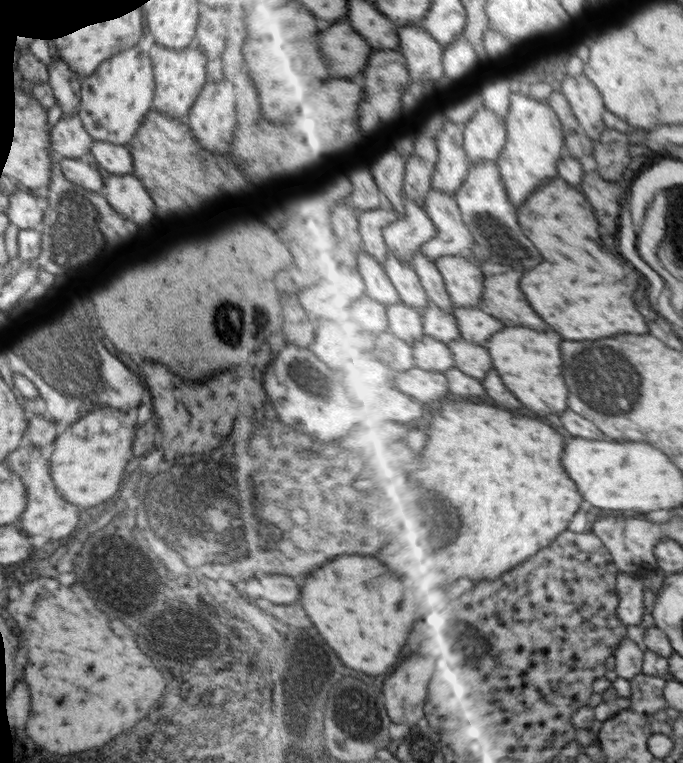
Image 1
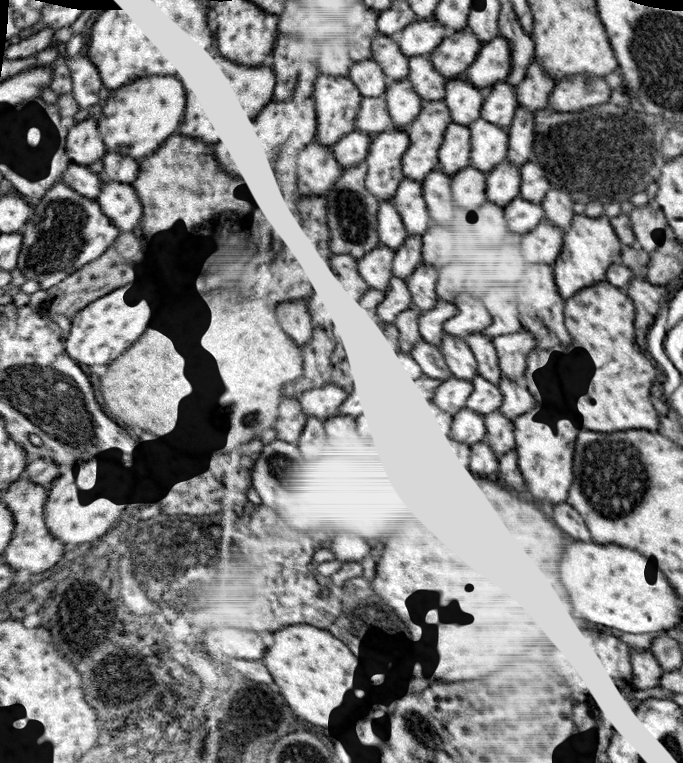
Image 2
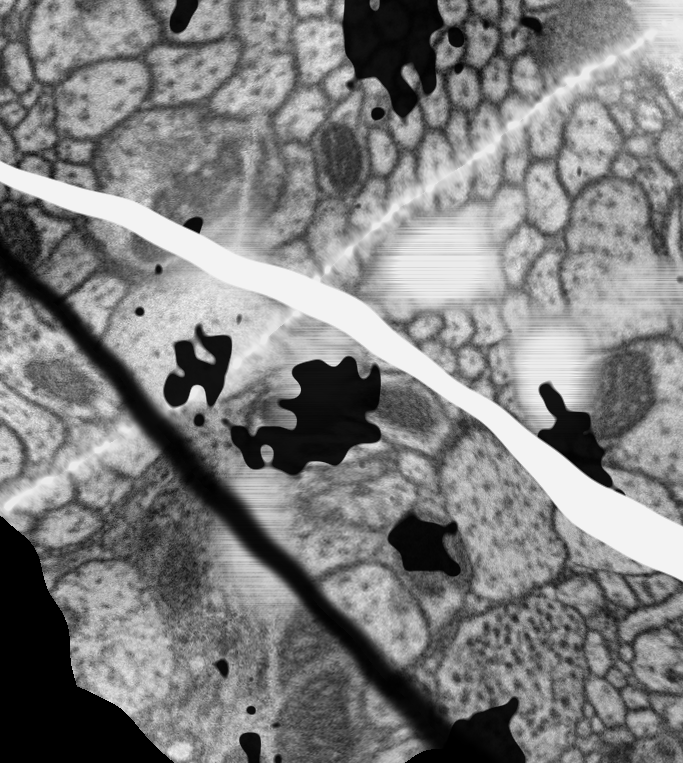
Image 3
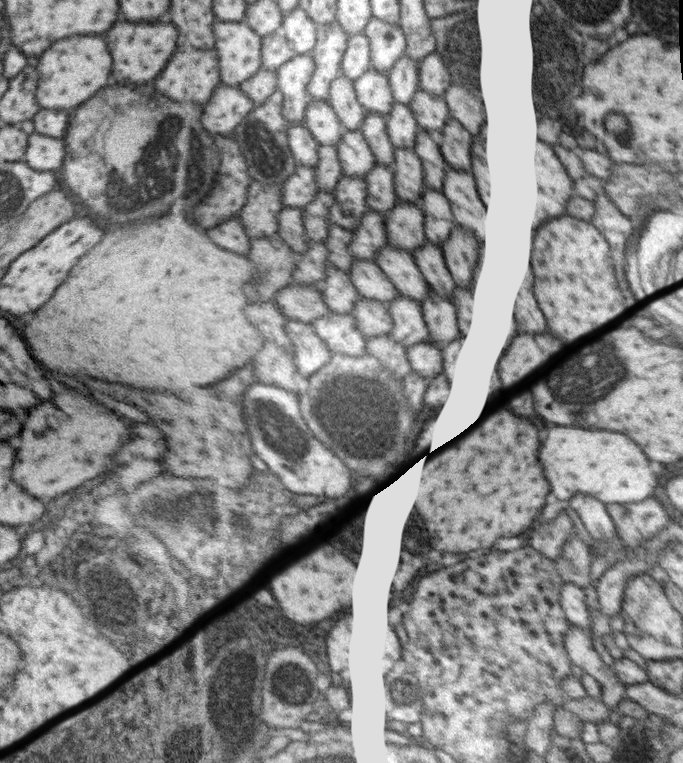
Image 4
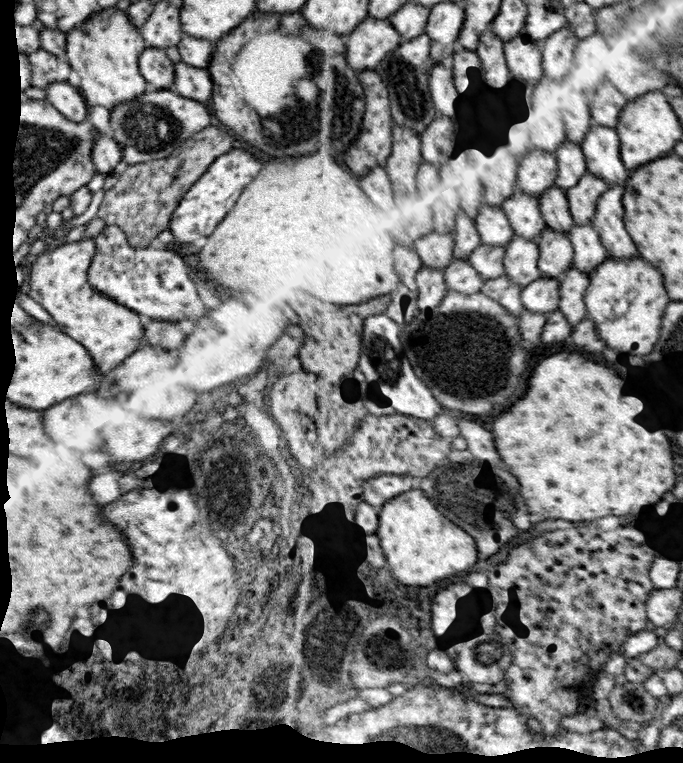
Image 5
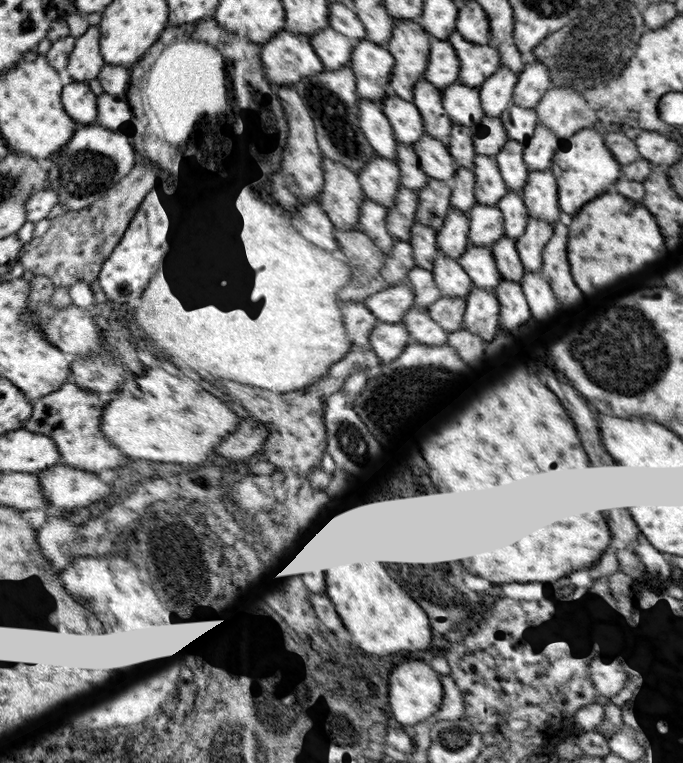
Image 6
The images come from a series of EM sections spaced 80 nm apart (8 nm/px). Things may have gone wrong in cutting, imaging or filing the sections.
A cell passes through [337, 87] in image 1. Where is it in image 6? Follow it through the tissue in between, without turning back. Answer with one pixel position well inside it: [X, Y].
[373, 68]

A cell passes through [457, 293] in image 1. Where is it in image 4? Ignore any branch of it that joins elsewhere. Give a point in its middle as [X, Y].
[461, 252]

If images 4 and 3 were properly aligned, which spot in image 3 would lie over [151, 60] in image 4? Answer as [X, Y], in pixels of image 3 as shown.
[210, 73]

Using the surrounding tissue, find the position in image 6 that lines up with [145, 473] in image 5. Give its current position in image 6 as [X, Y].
[79, 536]

